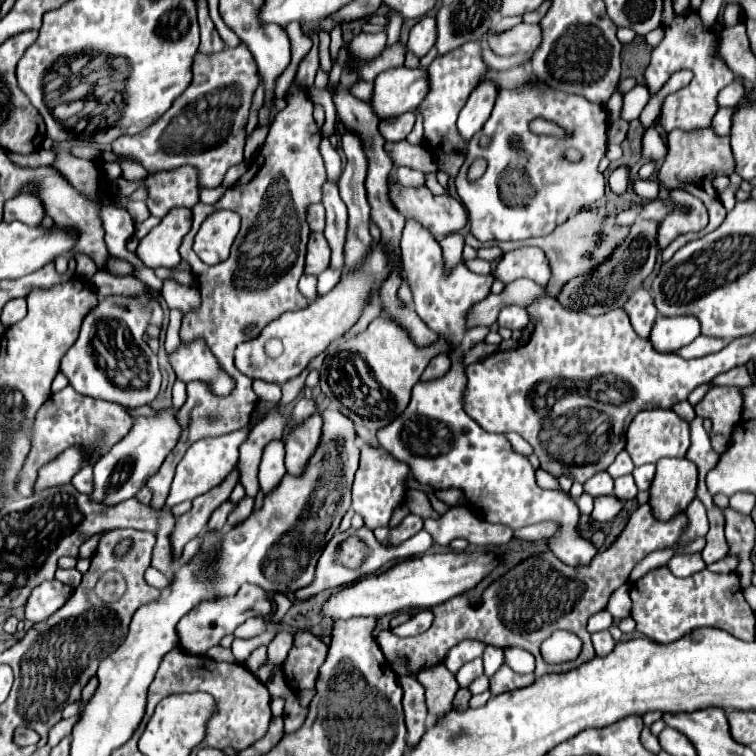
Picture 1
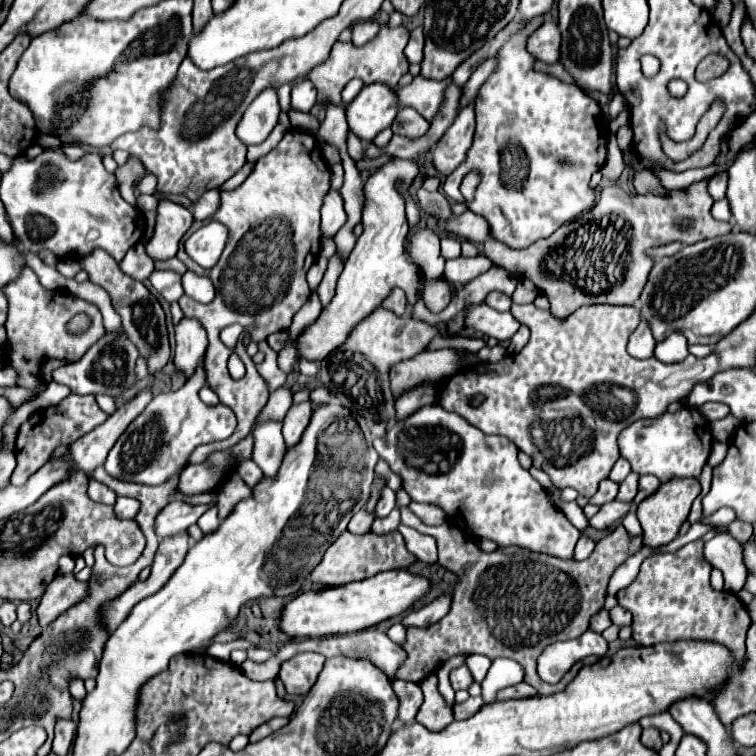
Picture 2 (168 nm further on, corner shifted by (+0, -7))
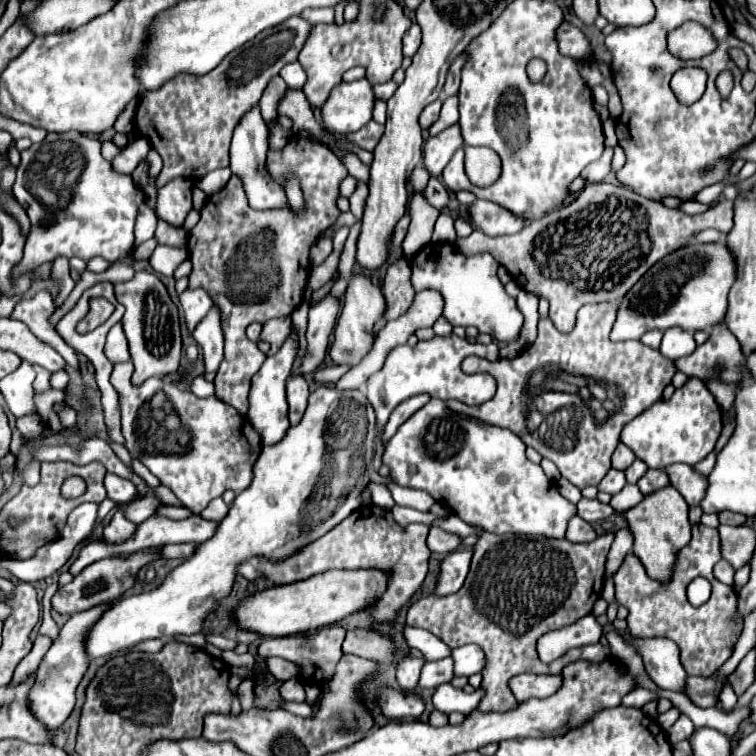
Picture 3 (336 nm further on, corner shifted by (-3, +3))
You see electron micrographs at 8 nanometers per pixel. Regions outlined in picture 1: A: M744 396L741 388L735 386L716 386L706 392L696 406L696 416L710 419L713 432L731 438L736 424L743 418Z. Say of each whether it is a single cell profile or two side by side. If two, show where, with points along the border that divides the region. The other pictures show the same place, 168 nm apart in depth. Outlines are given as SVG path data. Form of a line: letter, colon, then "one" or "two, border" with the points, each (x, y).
A: one

